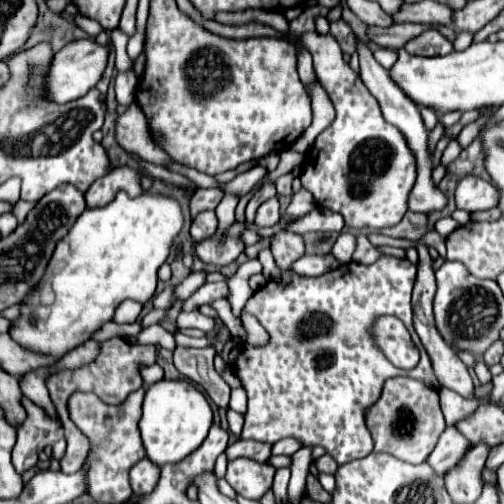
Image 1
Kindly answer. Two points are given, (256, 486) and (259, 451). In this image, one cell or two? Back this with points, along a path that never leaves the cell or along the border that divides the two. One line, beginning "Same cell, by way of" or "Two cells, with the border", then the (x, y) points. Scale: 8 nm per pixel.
Two cells, with the border (228, 461), (234, 461), (234, 459), (240, 457), (247, 457), (259, 463), (268, 462)

